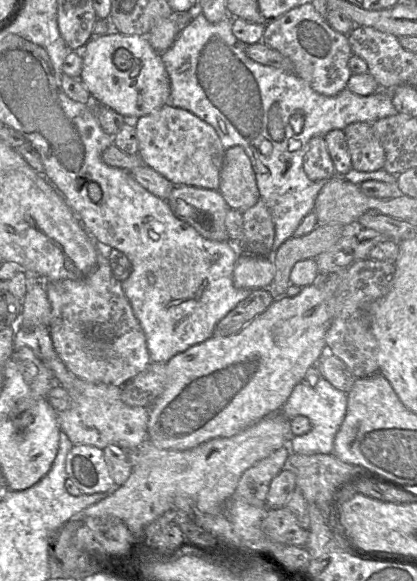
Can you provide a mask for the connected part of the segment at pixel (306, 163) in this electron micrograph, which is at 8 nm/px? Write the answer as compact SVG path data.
M314 136L309 140L303 159L303 168L312 181L330 179L335 176L336 171L324 136Z

